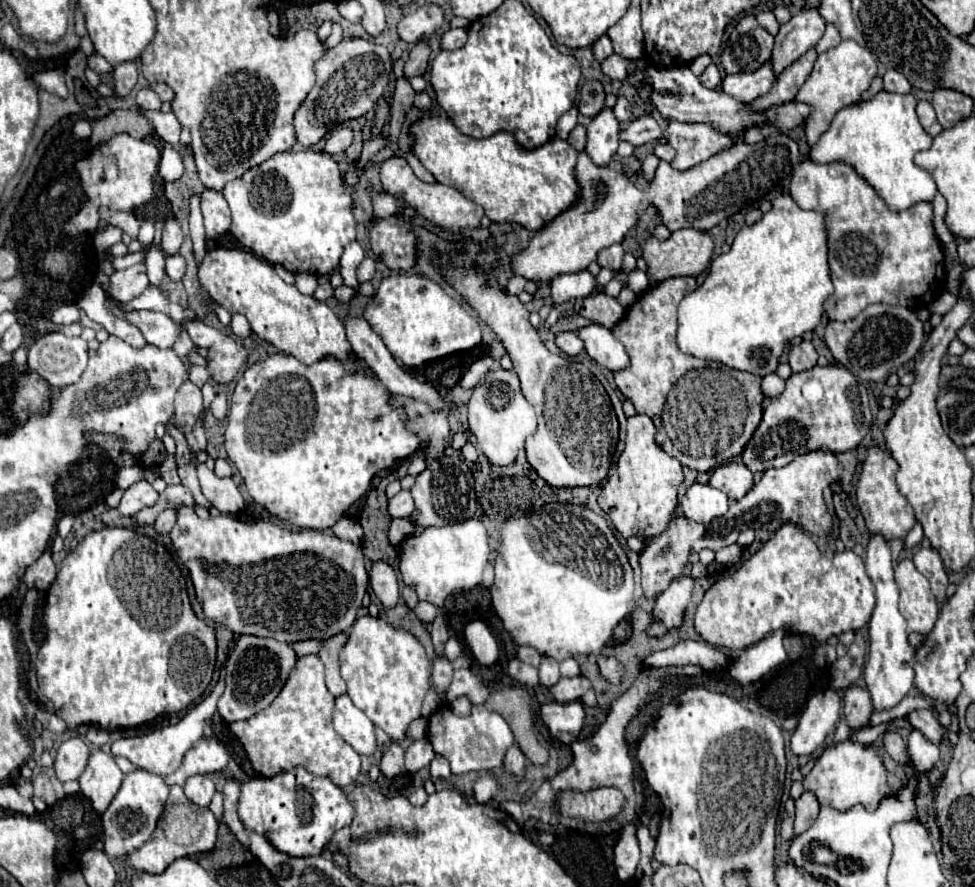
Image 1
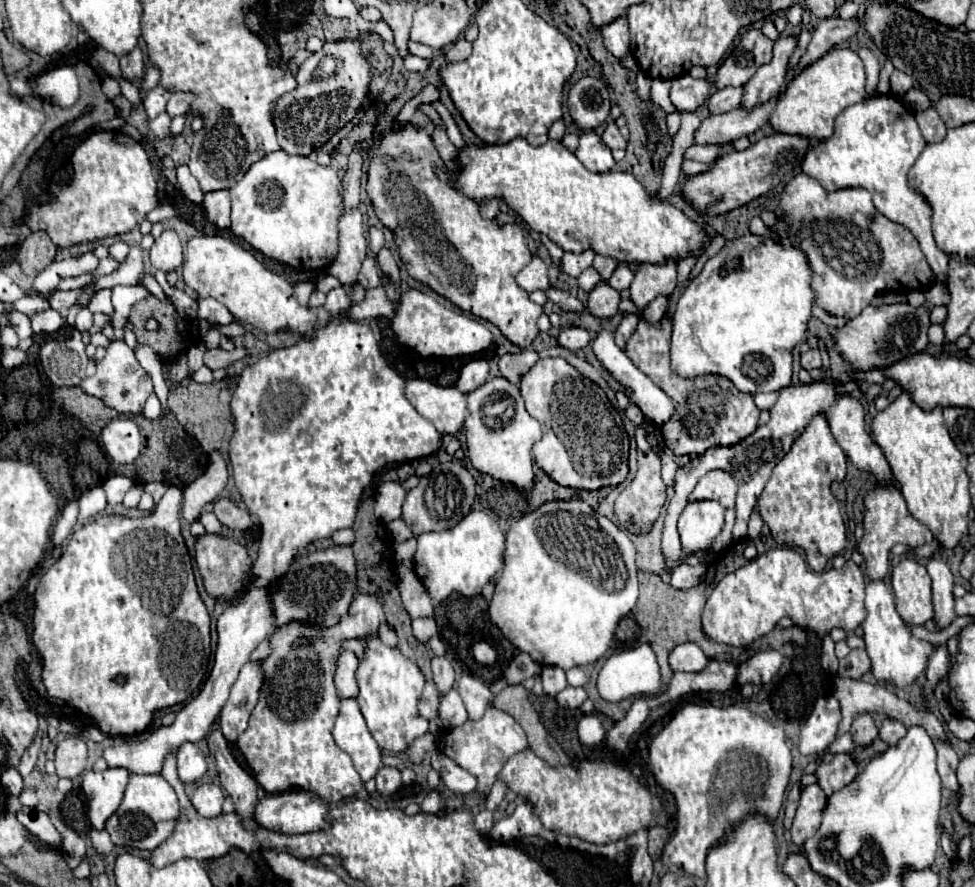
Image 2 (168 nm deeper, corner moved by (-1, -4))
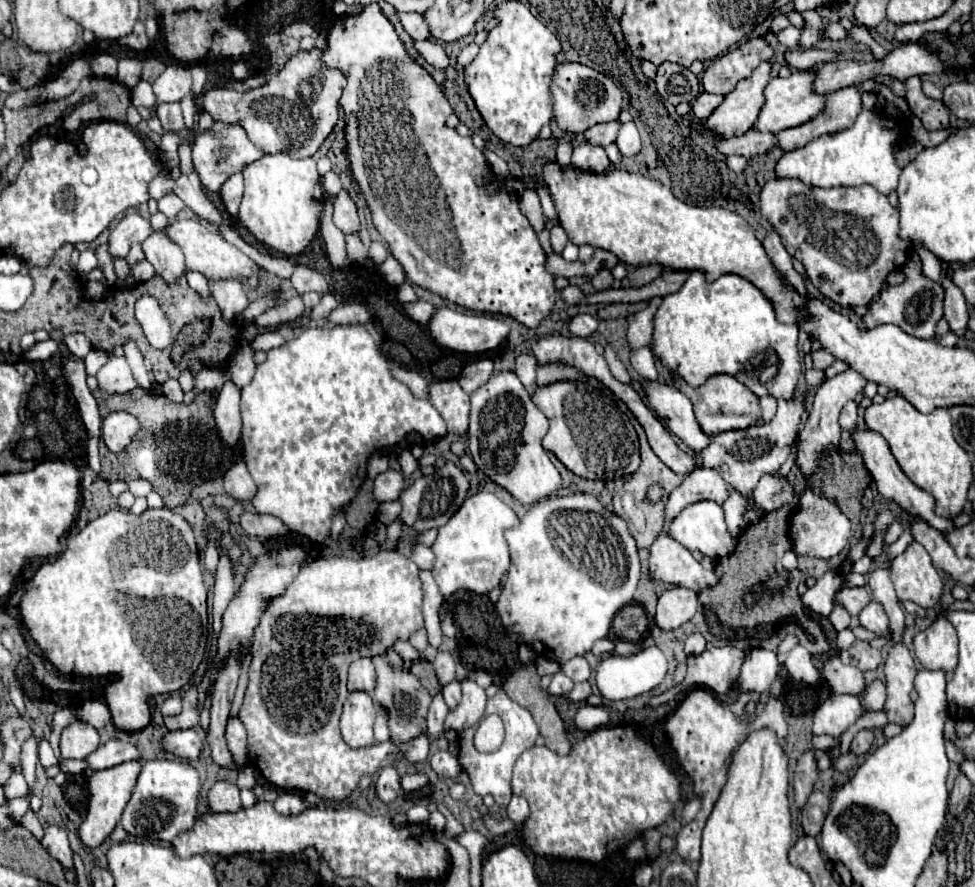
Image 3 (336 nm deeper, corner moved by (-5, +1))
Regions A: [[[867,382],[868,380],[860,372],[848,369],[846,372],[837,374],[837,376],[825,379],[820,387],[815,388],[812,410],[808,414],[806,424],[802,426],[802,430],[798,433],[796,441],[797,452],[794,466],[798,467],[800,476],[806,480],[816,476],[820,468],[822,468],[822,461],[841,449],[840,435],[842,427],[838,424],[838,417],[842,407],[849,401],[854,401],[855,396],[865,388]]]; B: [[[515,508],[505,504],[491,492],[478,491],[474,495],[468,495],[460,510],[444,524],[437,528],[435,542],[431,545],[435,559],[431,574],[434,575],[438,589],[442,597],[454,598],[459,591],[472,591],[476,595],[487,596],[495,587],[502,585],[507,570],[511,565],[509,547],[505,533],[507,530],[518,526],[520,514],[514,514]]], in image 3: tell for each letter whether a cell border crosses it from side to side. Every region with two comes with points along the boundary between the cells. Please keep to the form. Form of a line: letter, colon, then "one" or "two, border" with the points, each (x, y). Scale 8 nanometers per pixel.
A: one
B: one

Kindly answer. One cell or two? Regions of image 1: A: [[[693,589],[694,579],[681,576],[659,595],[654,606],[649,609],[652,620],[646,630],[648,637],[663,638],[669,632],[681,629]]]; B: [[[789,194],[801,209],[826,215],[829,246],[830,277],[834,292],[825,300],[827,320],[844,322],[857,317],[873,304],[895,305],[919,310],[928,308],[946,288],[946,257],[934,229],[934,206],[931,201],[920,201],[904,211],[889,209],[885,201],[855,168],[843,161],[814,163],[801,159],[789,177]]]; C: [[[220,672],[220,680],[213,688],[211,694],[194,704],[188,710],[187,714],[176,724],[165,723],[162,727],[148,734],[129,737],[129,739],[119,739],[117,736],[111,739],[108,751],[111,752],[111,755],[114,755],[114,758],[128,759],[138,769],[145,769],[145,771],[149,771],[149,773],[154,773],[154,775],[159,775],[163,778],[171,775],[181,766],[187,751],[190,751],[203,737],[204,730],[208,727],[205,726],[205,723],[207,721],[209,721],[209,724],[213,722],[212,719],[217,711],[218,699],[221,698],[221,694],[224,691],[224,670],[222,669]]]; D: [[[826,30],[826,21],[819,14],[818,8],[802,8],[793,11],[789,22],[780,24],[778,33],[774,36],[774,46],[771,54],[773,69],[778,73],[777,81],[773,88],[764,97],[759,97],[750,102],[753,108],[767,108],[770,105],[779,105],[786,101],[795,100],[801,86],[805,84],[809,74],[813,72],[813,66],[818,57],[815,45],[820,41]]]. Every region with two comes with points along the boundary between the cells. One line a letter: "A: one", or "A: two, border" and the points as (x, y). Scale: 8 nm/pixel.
A: one
B: one
C: one
D: two, border (813, 48), (811, 47), (778, 74)

